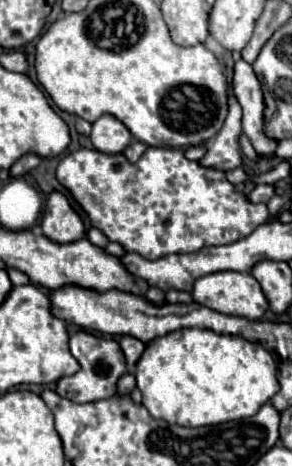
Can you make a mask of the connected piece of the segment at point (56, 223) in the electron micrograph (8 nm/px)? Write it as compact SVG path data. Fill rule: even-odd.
M52 191L48 195L42 217L42 231L48 239L56 243L72 243L86 237L84 221L72 209L66 195L60 191Z

